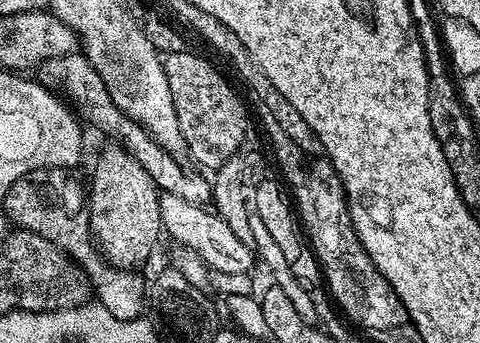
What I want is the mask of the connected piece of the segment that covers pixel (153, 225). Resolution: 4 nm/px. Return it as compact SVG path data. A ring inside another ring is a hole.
M106 141L106 146L97 154L97 163L93 166L93 187L87 190L89 204L89 227L93 233L93 240L97 249L108 258L113 266L122 268L141 268L145 261L153 254L157 241L163 238L160 220L160 198L156 184L147 176L143 164L135 160L118 142Z

